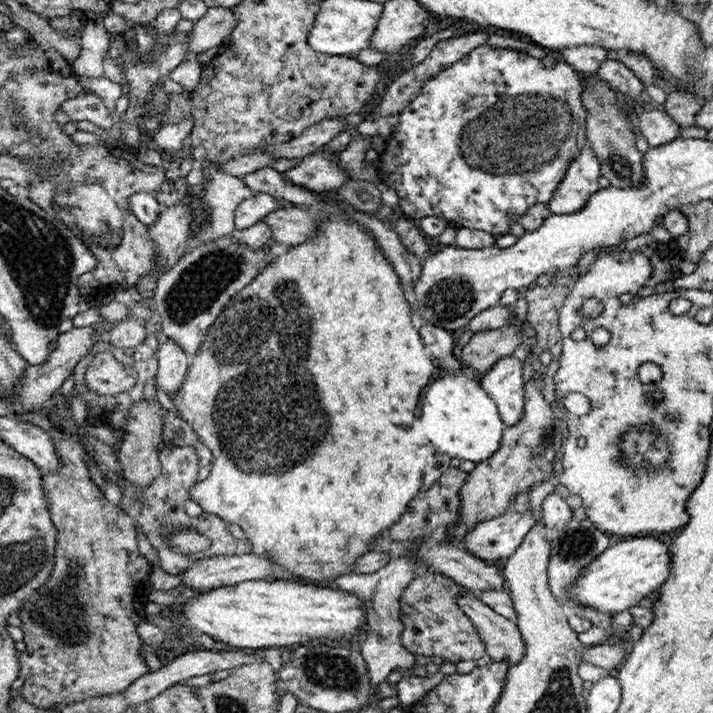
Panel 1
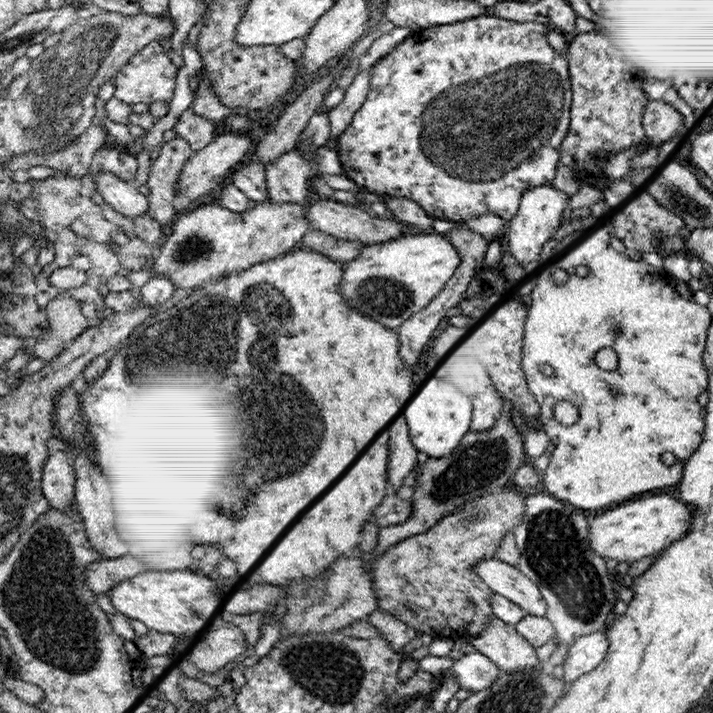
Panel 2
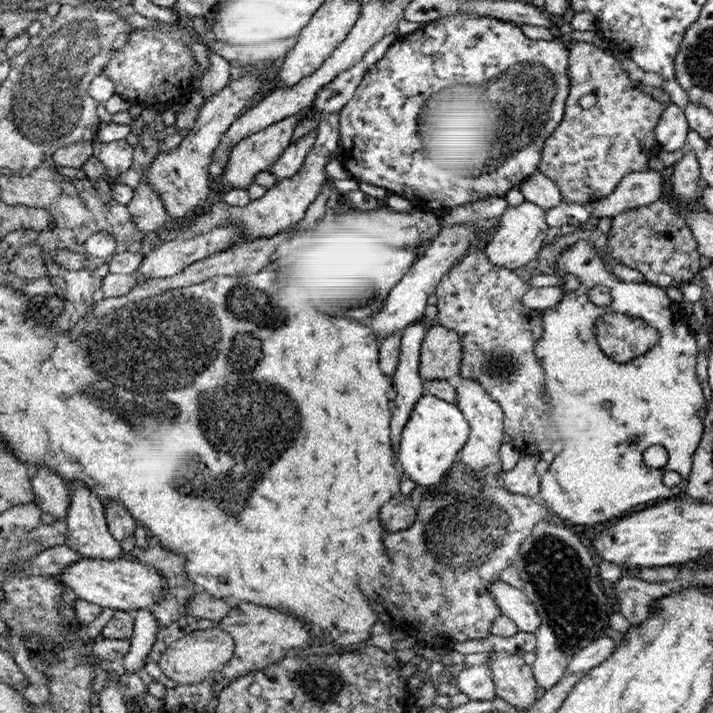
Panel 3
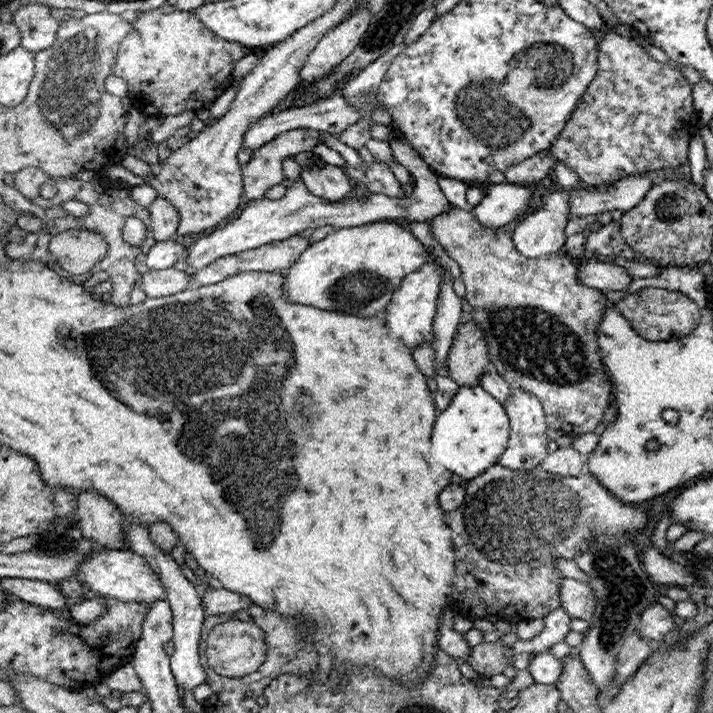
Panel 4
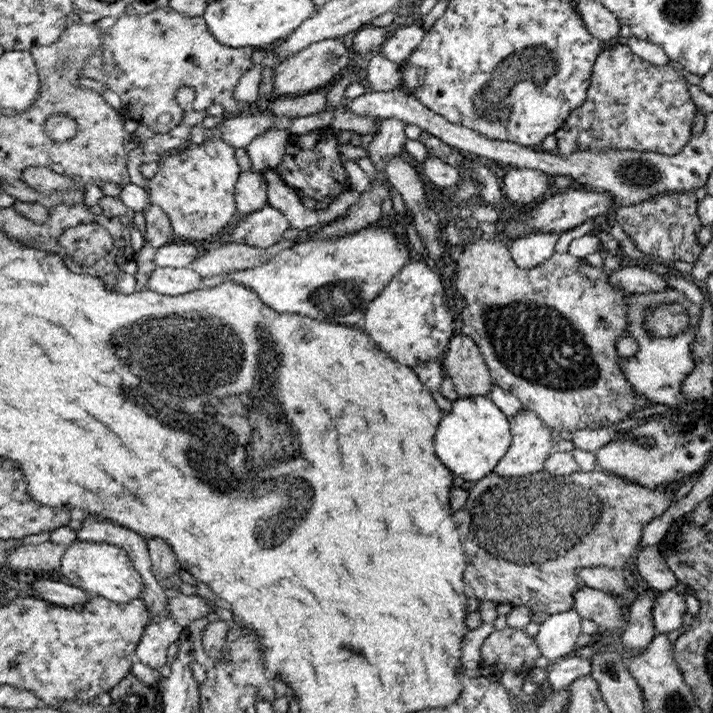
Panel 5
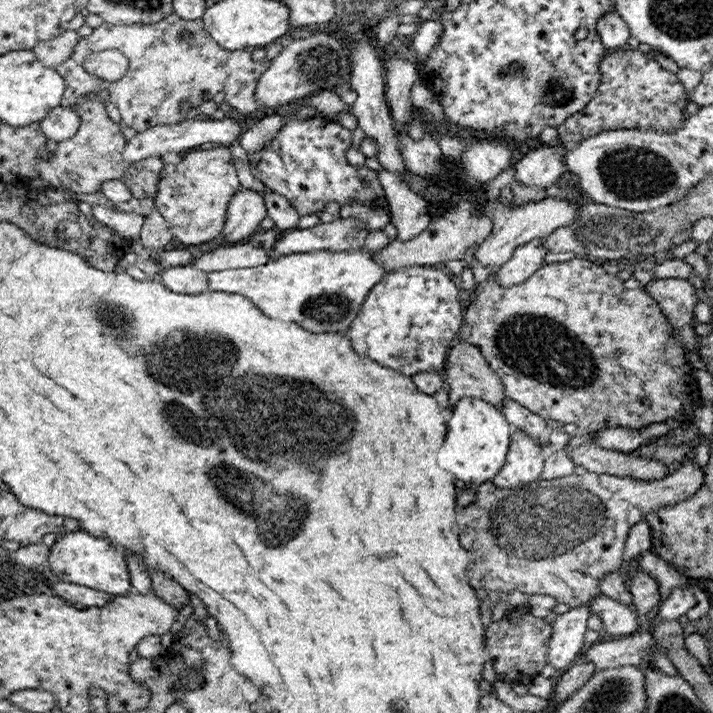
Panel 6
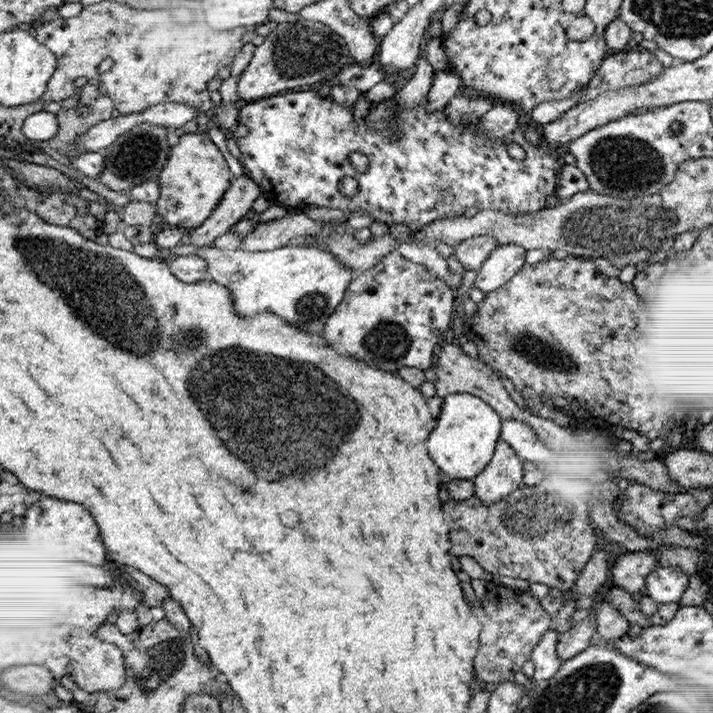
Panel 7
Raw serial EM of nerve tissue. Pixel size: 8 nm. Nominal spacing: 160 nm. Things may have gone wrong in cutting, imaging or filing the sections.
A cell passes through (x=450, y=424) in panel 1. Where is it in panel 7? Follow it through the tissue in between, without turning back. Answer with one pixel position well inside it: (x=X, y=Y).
(x=466, y=438)

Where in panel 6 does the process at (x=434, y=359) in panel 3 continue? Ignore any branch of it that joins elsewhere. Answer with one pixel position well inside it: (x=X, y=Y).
(x=468, y=372)

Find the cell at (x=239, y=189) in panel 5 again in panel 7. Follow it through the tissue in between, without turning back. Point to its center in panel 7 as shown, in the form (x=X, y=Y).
(x=237, y=203)

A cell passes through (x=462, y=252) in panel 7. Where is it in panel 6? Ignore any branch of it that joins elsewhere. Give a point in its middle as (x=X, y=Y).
(x=513, y=226)

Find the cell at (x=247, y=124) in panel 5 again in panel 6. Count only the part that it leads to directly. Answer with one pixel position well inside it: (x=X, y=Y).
(x=170, y=138)

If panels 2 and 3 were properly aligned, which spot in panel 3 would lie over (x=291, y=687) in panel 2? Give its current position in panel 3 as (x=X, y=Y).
(x=277, y=691)

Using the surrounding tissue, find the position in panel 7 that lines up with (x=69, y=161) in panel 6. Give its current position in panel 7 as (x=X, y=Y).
(x=64, y=138)

